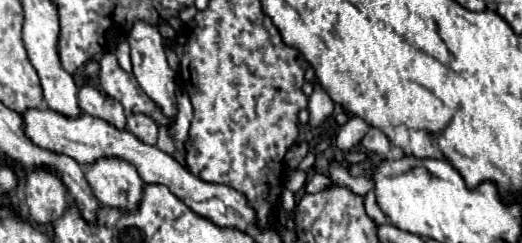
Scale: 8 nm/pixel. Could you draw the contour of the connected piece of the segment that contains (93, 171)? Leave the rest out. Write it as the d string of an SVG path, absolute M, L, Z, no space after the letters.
M102 158L86 168L86 180L94 196L106 206L134 212L144 194L144 182L136 168L120 158Z

